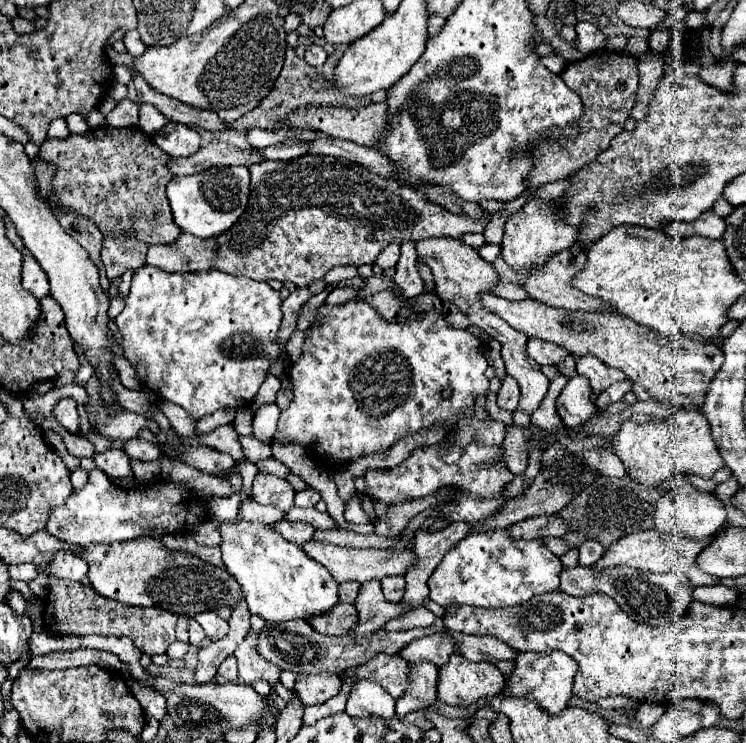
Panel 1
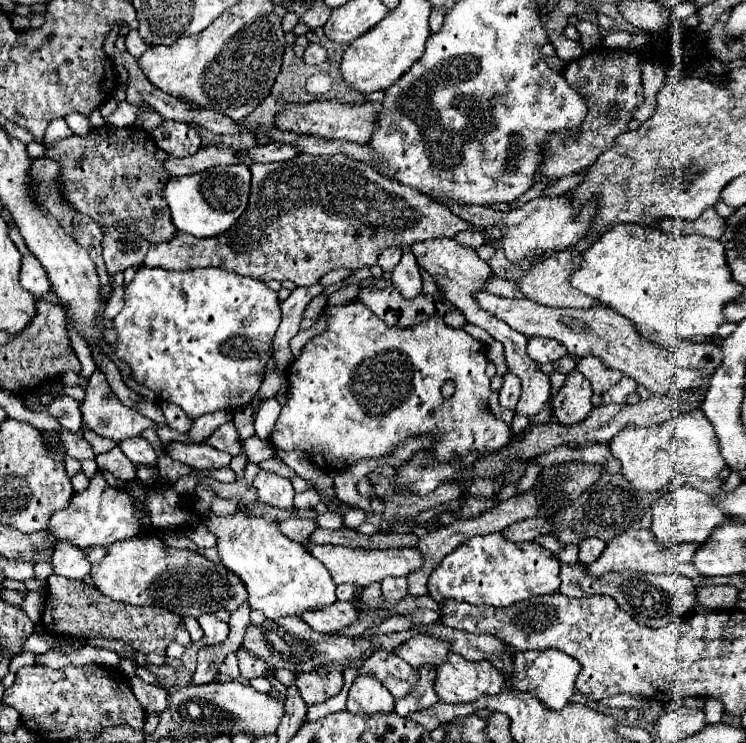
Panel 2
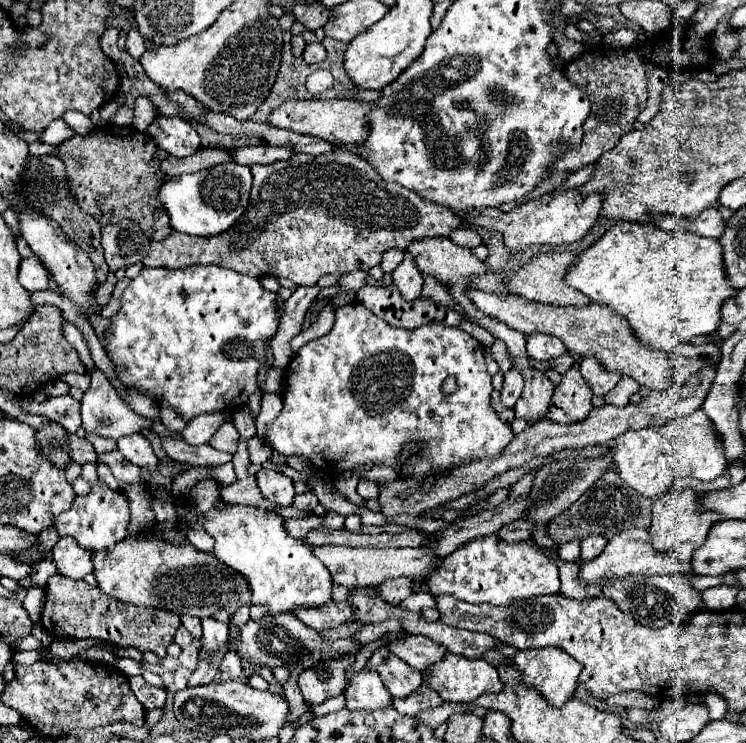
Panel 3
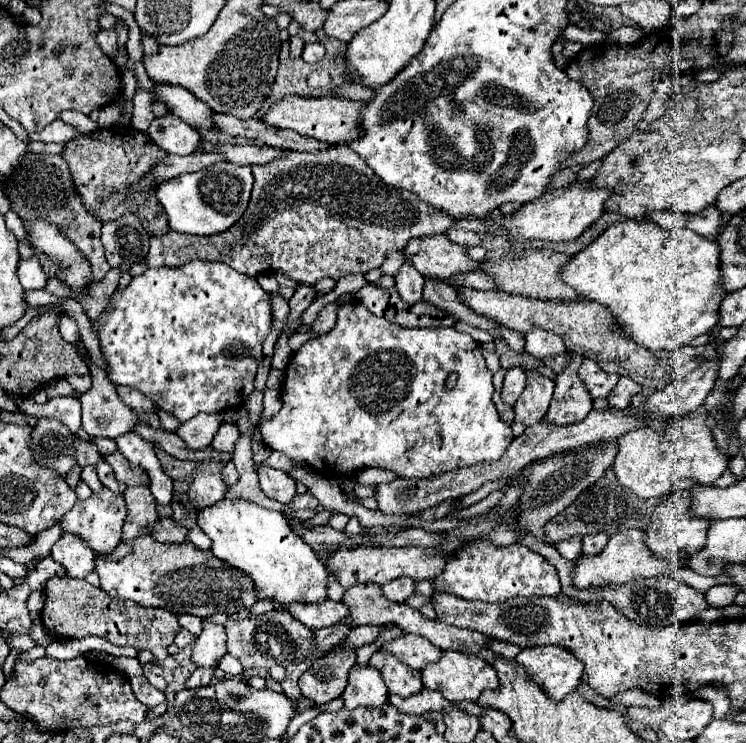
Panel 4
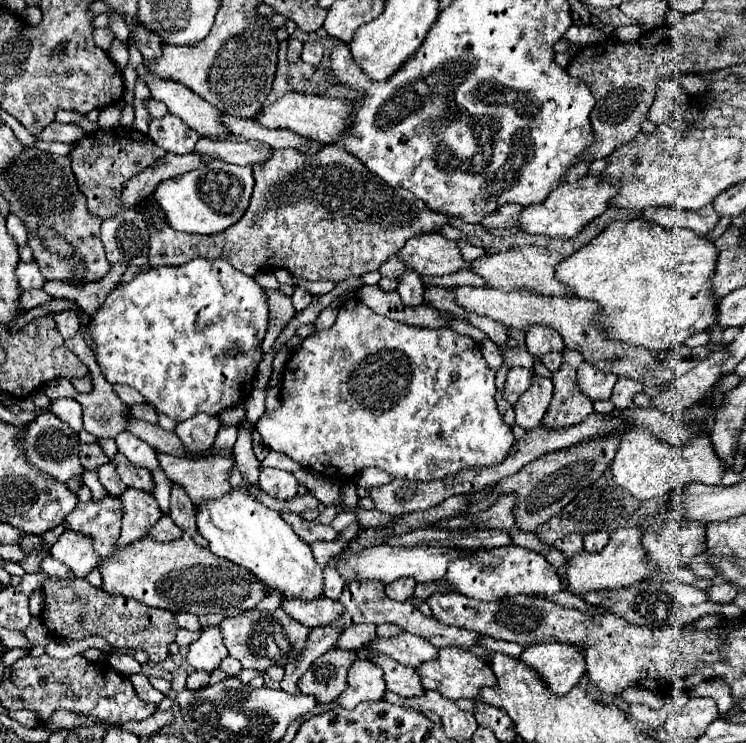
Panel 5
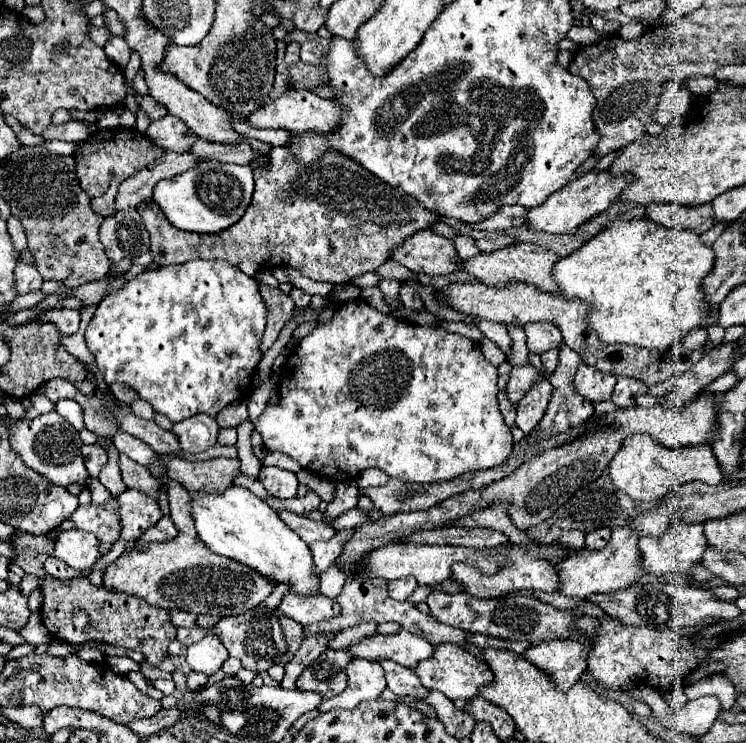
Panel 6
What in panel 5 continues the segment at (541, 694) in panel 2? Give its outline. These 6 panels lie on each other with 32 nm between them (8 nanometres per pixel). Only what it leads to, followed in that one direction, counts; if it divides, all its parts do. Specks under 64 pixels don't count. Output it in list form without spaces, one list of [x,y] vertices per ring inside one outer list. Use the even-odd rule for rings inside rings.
[[[548,642],[528,646],[520,654],[520,660],[534,668],[554,694],[562,696],[568,690],[572,690],[584,674],[584,658],[578,650],[580,648],[572,644]]]

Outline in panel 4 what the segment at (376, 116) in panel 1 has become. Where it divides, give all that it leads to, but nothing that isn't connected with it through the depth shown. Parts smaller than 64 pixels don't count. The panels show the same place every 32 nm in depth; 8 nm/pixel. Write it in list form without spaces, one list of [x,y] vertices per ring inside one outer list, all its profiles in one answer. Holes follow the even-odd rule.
[[[286,96],[284,100],[276,102],[266,116],[262,118],[264,124],[272,128],[290,128],[298,132],[300,136],[310,136],[326,144],[342,144],[348,140],[354,140],[358,136],[358,116],[360,116],[362,102],[352,102],[346,98],[334,98],[334,96]]]

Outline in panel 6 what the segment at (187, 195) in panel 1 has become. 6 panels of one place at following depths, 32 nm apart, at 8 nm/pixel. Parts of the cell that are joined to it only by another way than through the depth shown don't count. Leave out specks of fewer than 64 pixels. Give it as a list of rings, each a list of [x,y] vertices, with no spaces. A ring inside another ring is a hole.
[[[204,160],[198,166],[160,180],[154,186],[152,200],[162,208],[166,218],[180,230],[198,232],[198,234],[216,234],[236,224],[244,216],[254,192],[254,176],[250,166],[222,164]]]

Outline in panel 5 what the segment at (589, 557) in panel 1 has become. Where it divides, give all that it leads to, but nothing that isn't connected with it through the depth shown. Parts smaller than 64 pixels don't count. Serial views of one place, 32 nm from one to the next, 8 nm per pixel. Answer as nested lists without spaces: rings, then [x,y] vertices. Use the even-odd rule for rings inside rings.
[[[600,530],[600,532],[590,532],[584,536],[584,550],[588,552],[598,552],[608,544],[610,532],[608,530]]]

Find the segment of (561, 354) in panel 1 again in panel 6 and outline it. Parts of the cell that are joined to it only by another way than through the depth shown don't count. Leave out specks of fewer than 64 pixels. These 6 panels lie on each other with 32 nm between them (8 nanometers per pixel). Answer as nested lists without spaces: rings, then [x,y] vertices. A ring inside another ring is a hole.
[[[532,322],[532,324],[524,324],[524,332],[528,336],[528,350],[536,354],[542,354],[550,348],[558,348],[562,344],[560,328],[556,328],[556,324]]]

